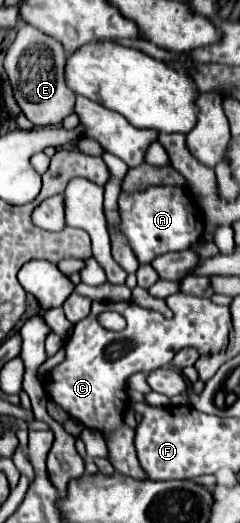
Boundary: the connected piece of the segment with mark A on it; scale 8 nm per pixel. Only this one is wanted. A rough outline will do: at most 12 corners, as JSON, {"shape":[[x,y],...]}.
{"shape":[[182,188],[120,194],[138,262],[186,250],[204,232]]}

